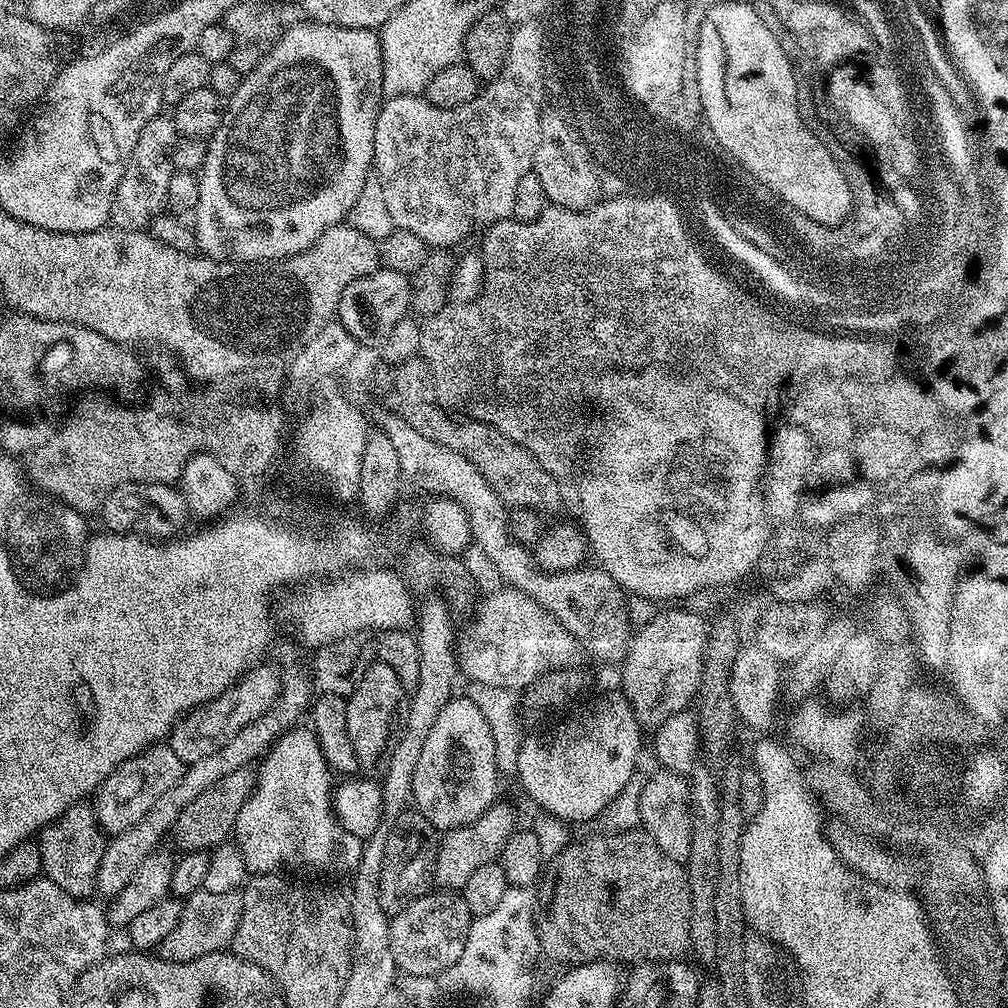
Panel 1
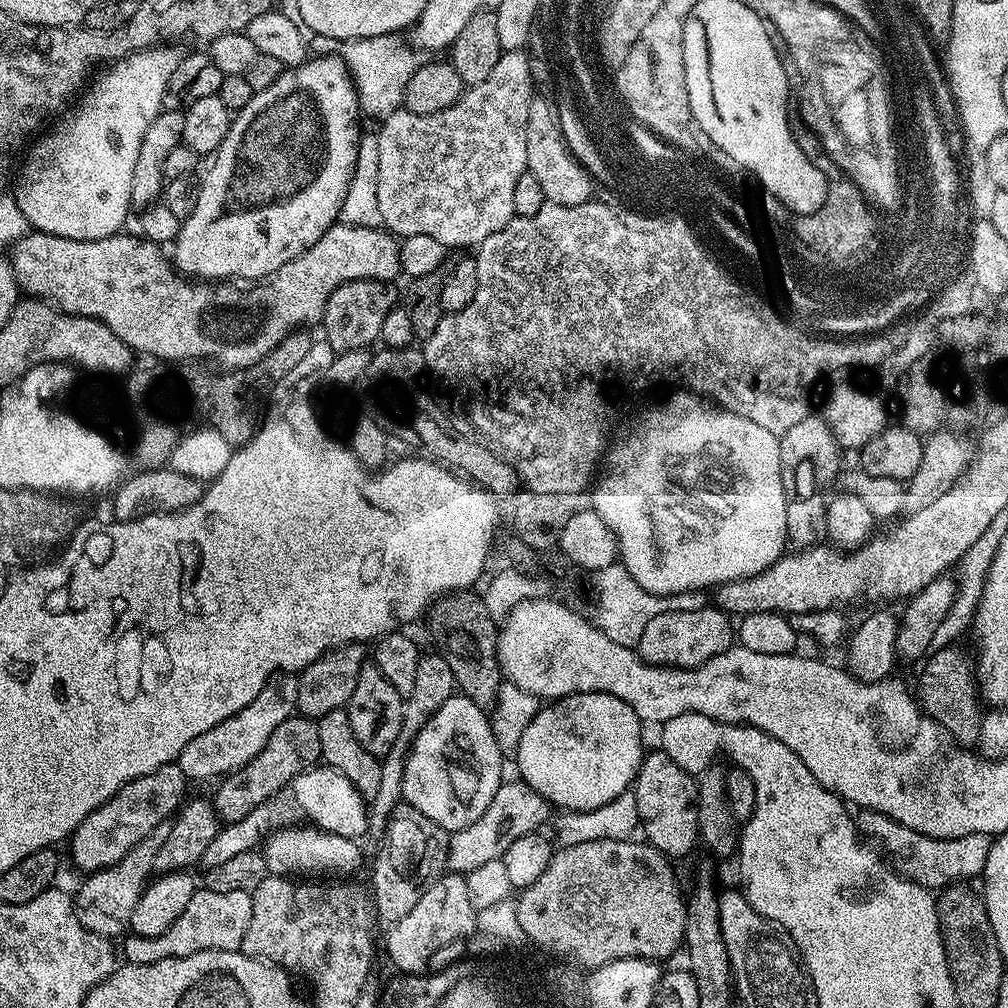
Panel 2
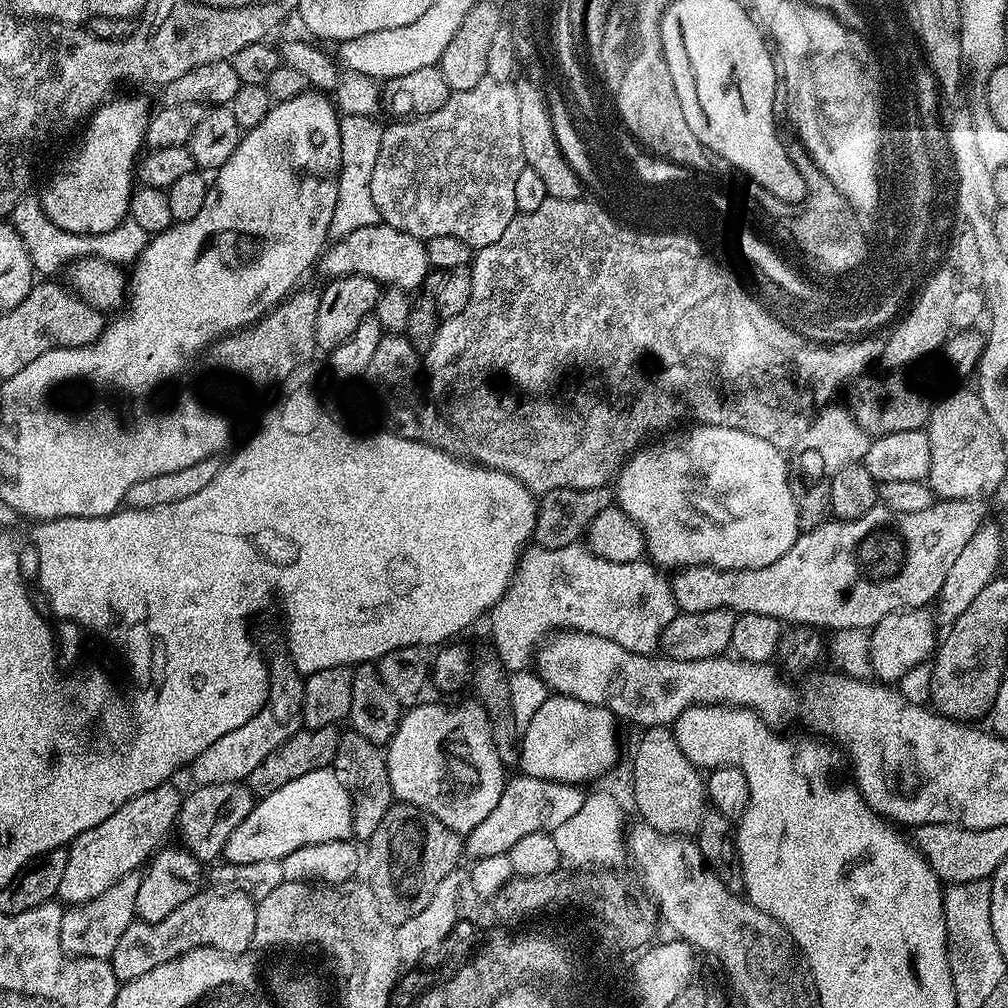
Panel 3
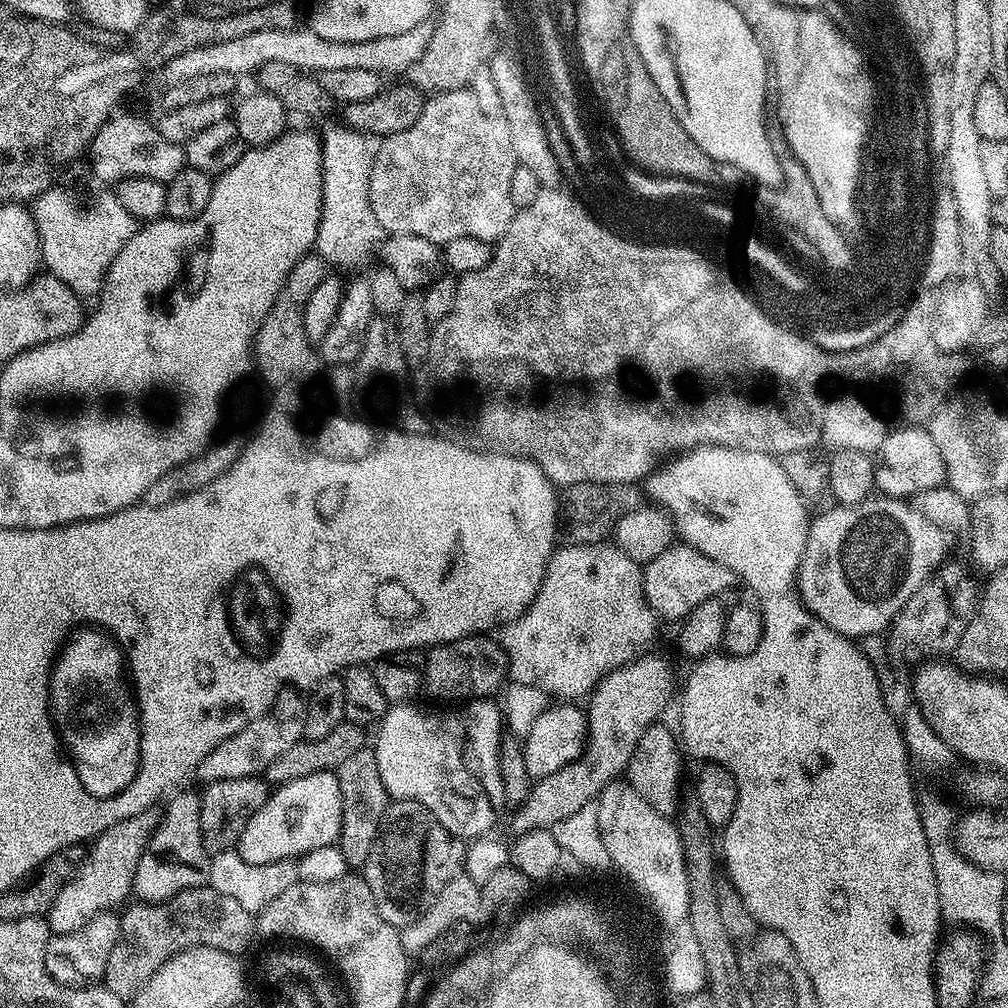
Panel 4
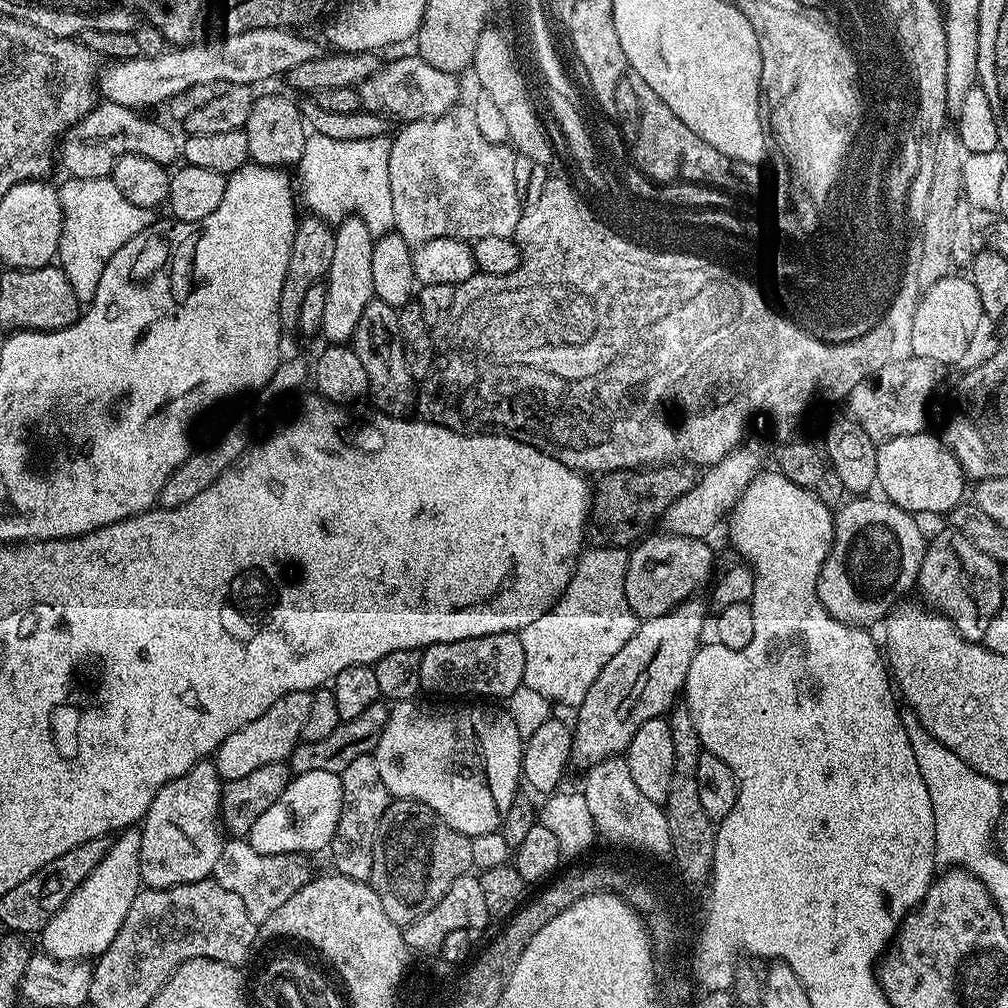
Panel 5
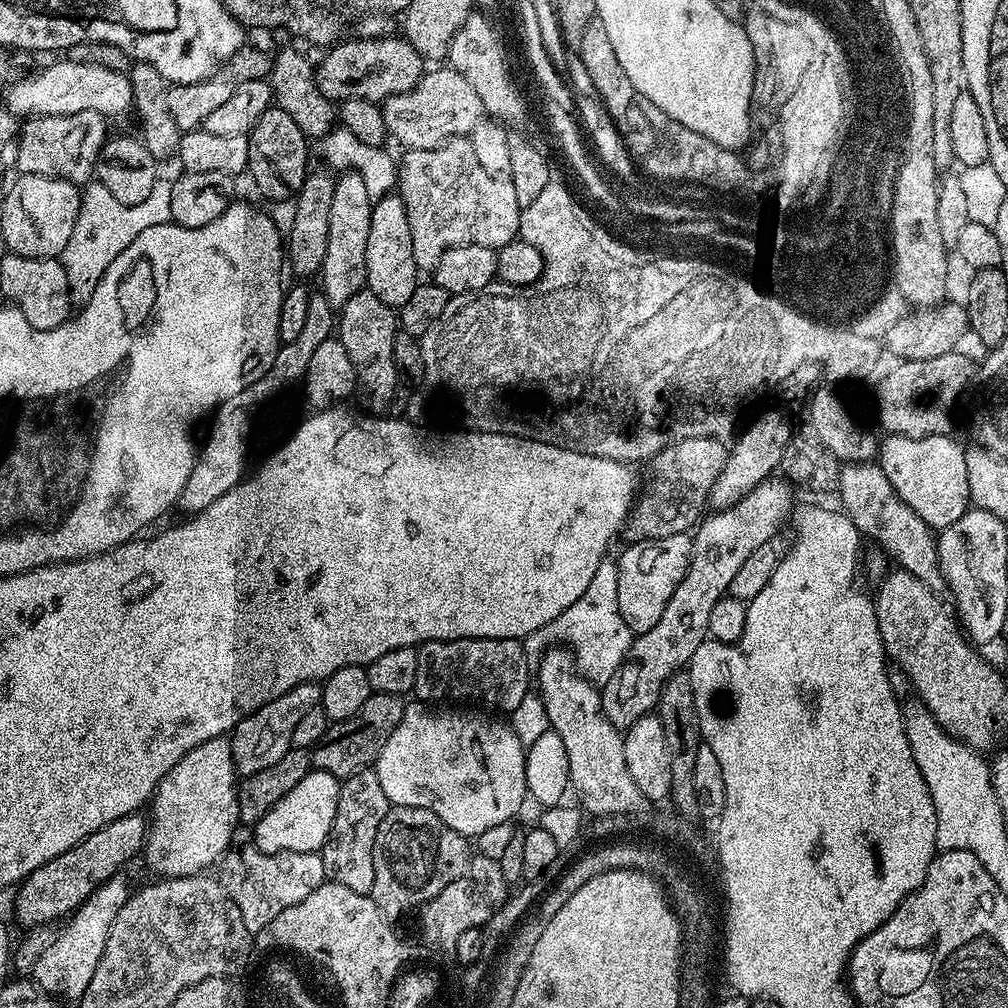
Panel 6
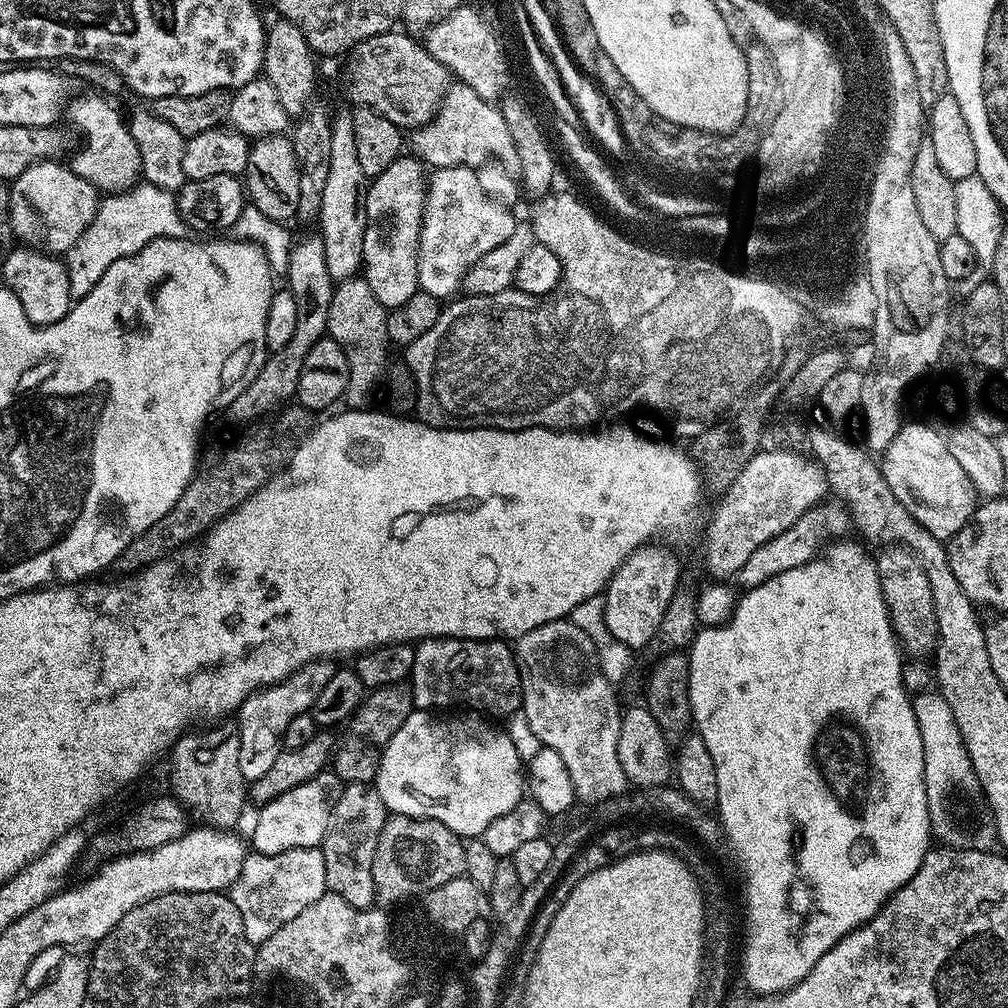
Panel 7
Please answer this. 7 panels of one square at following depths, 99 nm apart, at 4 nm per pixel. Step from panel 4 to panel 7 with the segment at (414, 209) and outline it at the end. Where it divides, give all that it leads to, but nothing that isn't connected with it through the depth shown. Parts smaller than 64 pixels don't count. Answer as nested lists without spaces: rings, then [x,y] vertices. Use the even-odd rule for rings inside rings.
[[[456,165],[437,168],[427,177],[424,193],[424,221],[420,227],[420,253],[418,254],[419,291],[441,298],[455,297],[461,291],[469,265],[480,260],[482,254],[490,254],[494,246],[506,242],[506,238],[514,234],[518,223],[517,217],[512,217],[500,204],[503,203],[499,199],[488,196],[486,190],[482,190],[482,182],[475,167]]]

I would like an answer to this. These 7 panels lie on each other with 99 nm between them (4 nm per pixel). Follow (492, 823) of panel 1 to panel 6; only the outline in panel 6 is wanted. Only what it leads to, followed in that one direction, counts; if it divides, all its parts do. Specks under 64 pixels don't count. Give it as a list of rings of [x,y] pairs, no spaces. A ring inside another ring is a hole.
[[[769,478],[762,481],[750,494],[743,496],[729,508],[705,515],[692,536],[692,557],[686,574],[674,590],[658,626],[639,633],[624,656],[618,670],[605,684],[600,693],[600,708],[604,717],[615,728],[626,730],[640,716],[653,711],[660,697],[662,686],[675,672],[687,669],[694,658],[694,650],[709,639],[710,610],[724,599],[734,574],[738,574],[746,558],[758,546],[777,539],[780,527],[789,523],[793,515],[793,485],[784,478]],[[789,515],[789,516],[788,516]]]

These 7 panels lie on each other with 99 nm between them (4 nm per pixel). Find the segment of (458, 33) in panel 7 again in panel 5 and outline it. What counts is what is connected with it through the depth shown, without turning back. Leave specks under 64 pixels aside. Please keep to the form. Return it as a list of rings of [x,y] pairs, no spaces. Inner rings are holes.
[[[485,27],[474,46],[474,54],[470,65],[471,71],[476,71],[476,80],[480,83],[479,91],[494,98],[494,106],[498,106],[502,118],[506,121],[507,143],[519,155],[532,158],[544,165],[551,165],[554,158],[552,140],[548,137],[546,124],[540,121],[532,100],[528,97],[528,88],[524,85],[524,76],[516,65],[512,54],[513,45],[500,31],[493,27]]]

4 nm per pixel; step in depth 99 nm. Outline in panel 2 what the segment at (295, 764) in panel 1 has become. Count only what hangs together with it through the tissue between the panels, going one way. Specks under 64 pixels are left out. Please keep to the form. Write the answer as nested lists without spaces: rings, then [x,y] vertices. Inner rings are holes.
[[[315,826],[281,827],[273,831],[262,845],[262,855],[269,873],[289,878],[348,878],[360,864],[360,848],[356,840],[330,834]]]

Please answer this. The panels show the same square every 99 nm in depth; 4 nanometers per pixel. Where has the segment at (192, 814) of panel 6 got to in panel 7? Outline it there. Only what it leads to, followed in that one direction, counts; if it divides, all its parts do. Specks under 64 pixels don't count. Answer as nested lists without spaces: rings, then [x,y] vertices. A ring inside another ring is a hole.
[[[224,722],[219,726],[209,727],[207,730],[196,730],[191,734],[185,734],[181,740],[172,745],[170,757],[172,756],[172,789],[171,795],[185,809],[197,812],[207,827],[219,830],[232,830],[237,826],[240,815],[244,812],[246,805],[246,781],[242,774],[242,766],[238,766],[238,746],[240,745],[240,730],[235,723]]]

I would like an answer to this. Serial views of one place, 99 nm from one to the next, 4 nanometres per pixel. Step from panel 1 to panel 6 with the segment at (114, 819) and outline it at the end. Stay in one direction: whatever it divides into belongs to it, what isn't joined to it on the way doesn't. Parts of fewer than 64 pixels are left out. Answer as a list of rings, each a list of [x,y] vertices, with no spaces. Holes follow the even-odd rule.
[[[117,874],[98,886],[94,894],[90,894],[90,898],[63,921],[64,929],[48,945],[43,945],[34,965],[34,980],[41,993],[64,1002],[76,1002],[86,986],[90,986],[90,978],[94,978],[94,970],[98,970],[98,958],[102,958],[102,950],[106,950],[110,926],[114,926],[118,910],[130,895],[130,887],[122,877],[123,875]]]

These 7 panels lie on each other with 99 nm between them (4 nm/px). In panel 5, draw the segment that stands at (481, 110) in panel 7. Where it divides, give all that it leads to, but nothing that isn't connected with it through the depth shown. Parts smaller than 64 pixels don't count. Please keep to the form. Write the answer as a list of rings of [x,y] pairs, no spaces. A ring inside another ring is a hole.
[[[419,55],[404,56],[401,60],[385,63],[373,76],[366,78],[358,86],[360,106],[365,112],[376,112],[385,118],[411,122],[413,120],[430,120],[434,116],[446,114],[457,107],[460,96],[460,84],[455,75],[442,70],[434,70]]]

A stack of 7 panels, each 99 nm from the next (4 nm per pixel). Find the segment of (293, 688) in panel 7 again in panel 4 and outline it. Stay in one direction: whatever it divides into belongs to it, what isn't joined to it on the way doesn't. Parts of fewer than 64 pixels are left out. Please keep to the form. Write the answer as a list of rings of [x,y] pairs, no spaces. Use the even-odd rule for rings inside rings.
[[[284,690],[272,703],[272,709],[265,716],[259,716],[254,722],[250,722],[238,734],[226,738],[222,746],[217,748],[196,767],[195,775],[204,779],[205,785],[223,780],[237,780],[247,776],[260,776],[264,769],[283,754],[290,750],[299,740],[304,739],[304,710],[306,700],[299,691]]]

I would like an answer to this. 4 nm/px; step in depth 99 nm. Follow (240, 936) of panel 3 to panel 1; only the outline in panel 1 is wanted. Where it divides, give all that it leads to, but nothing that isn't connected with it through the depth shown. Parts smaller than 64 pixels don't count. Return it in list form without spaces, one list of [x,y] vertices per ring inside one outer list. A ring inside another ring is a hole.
[[[201,888],[181,903],[178,926],[174,926],[174,930],[170,930],[170,934],[166,934],[160,943],[159,955],[174,962],[190,962],[206,954],[225,951],[231,945],[241,918],[242,895],[239,891],[210,894],[210,890]]]

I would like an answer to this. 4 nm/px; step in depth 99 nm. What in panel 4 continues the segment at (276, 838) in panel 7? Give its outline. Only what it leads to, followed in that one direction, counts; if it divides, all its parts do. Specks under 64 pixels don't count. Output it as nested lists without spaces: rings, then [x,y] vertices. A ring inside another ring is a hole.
[[[335,772],[306,774],[306,778],[294,778],[279,785],[269,795],[268,801],[248,818],[246,830],[242,830],[238,841],[238,851],[246,862],[265,864],[305,856],[310,850],[318,850],[327,844],[336,844],[340,838],[342,826],[342,794],[338,790],[338,778]]]

